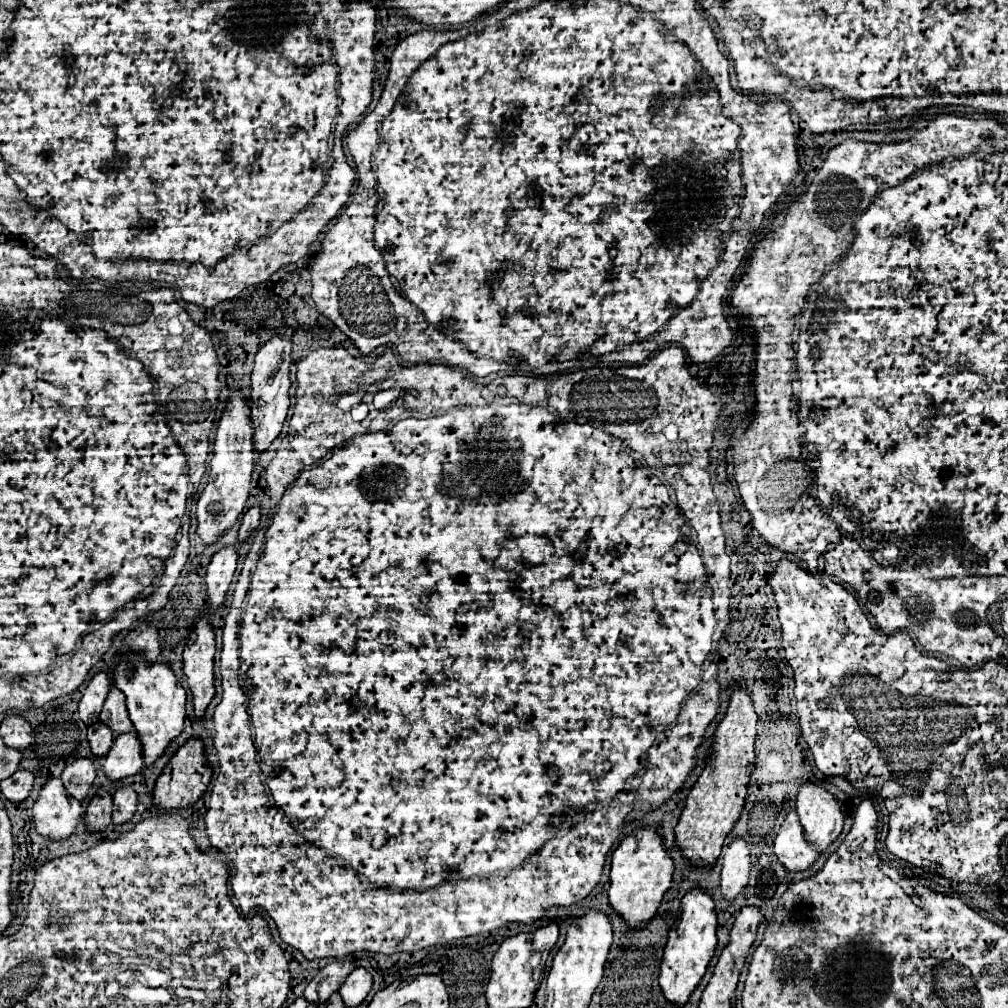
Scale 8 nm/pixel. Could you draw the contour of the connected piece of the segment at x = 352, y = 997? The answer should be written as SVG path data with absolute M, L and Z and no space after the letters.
M355 968L343 982L339 994L343 996L345 1006L359 1006L367 998L371 986L373 986L373 976L365 968Z

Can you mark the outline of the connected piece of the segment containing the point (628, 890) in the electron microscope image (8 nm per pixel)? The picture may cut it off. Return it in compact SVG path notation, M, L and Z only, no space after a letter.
M645 826L637 828L633 834L621 840L619 848L613 852L611 860L611 888L609 888L609 902L615 912L625 918L631 928L645 926L659 908L659 902L667 888L671 886L675 862L665 848L663 836L659 830Z

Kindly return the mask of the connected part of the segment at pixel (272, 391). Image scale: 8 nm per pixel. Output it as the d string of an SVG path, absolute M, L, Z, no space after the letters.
M273 334L257 352L251 374L251 418L255 424L255 450L267 450L279 436L287 410L289 410L289 366L291 366L291 340L281 334Z

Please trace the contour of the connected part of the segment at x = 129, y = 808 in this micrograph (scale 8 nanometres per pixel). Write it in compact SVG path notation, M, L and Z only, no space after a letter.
M131 786L117 788L113 796L113 824L127 822L137 808L137 792Z

